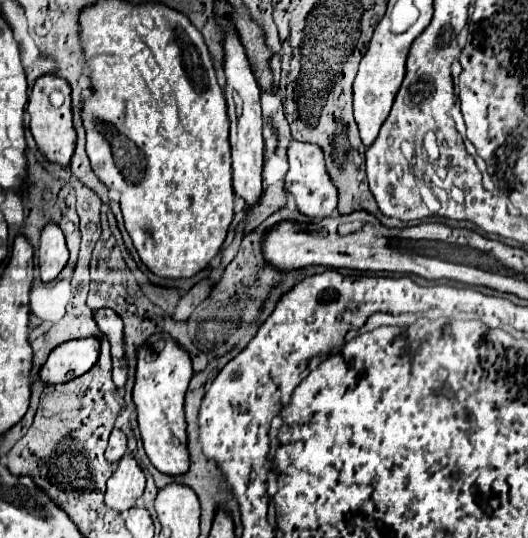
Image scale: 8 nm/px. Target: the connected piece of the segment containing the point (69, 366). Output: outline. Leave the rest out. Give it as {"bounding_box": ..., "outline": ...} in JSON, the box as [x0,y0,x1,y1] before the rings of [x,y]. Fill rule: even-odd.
{"bounding_box":[39,337,99,385],"outline":[[[93,337],[61,343],[49,353],[47,363],[39,371],[39,379],[45,385],[67,383],[83,375],[87,369],[91,369],[97,357],[99,357],[99,341]]]}

